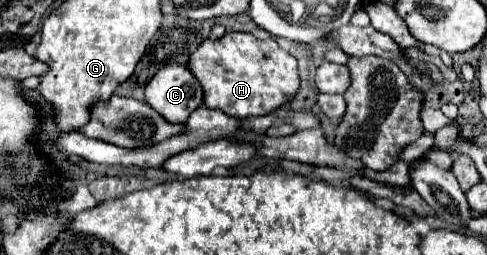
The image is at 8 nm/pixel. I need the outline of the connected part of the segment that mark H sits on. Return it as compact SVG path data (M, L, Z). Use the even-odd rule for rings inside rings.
M228 32L220 40L204 40L190 54L188 68L204 88L204 106L218 108L238 120L278 110L296 96L300 82L292 54L284 52L272 38L260 40L246 32Z

